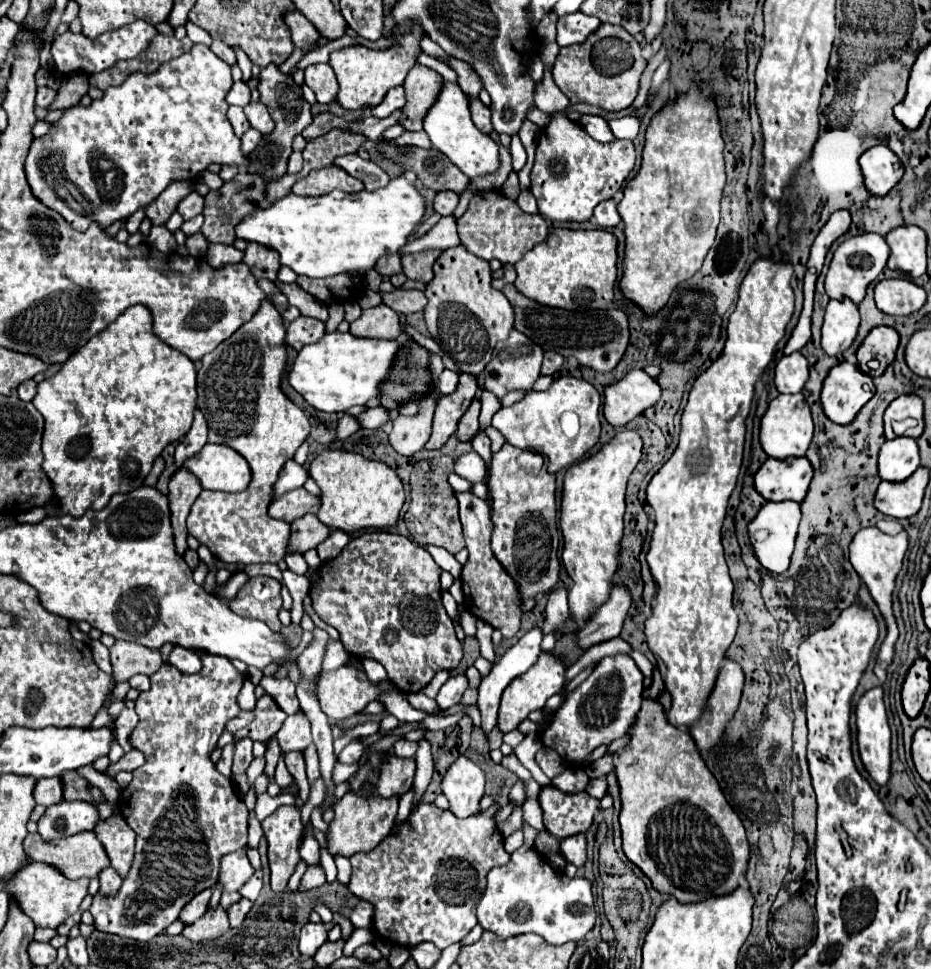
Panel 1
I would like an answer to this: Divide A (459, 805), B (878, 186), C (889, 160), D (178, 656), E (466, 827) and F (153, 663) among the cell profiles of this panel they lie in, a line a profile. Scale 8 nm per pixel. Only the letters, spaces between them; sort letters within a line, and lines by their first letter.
A
B C
D
E
F

